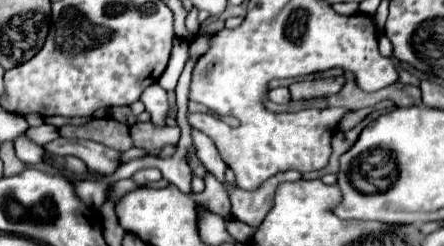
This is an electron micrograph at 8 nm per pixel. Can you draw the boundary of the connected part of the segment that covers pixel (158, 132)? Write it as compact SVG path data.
M151 121L149 123L135 123L131 127L131 139L135 147L147 149L151 155L159 155L159 151L167 145L177 145L181 137L179 127L157 127Z

